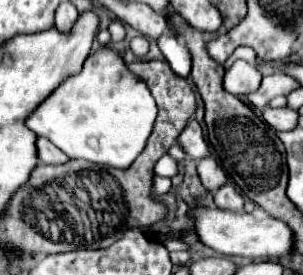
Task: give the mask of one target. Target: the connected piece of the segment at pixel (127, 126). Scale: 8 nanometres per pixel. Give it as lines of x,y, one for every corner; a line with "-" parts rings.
100,46
94,54
88,56
80,74
68,76
44,102
38,104
34,114
26,118
26,126
38,136
48,138
68,158
84,158
96,164
110,164
114,168
126,168
144,150
146,140
152,132
152,124
156,120
156,110
158,108
148,86
142,80
138,80
136,74
128,70
122,54
114,48

